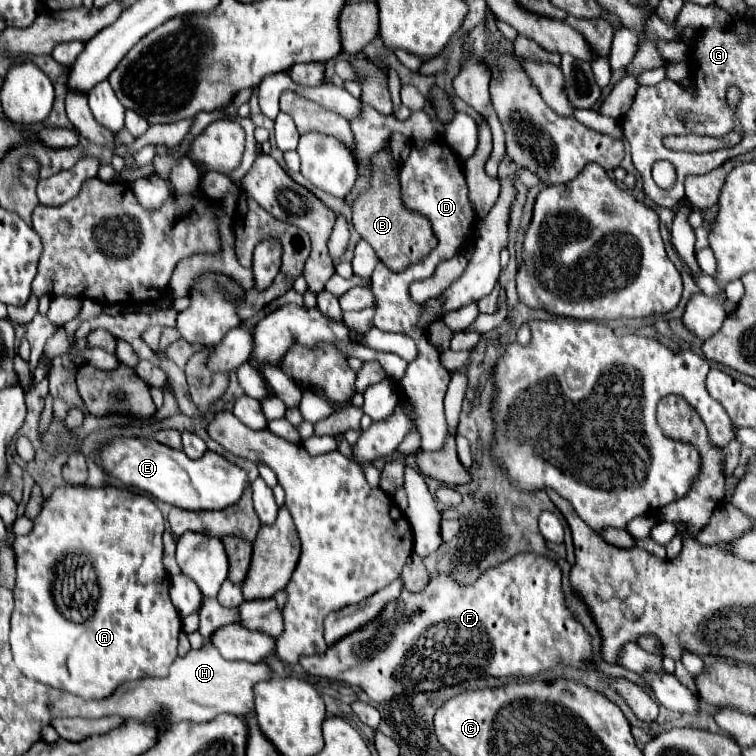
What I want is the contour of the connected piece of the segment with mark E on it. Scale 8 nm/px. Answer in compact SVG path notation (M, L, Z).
M120 437L100 451L102 463L110 475L124 485L132 485L150 493L154 499L186 509L186 511L218 511L226 509L242 497L250 485L248 473L226 461L214 451L206 451L200 459L188 459L184 451L174 451L154 439Z

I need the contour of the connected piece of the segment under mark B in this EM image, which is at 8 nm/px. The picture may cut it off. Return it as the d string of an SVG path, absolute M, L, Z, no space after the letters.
M386 145L382 153L376 153L368 163L370 163L370 175L372 175L370 187L364 193L360 193L352 203L352 227L360 233L364 241L370 243L378 259L386 263L390 271L400 273L408 265L417 263L417 259L428 256L438 241L430 229L430 223L422 215L402 205L400 181L398 181L400 165L396 165L396 161L392 159L390 147Z

